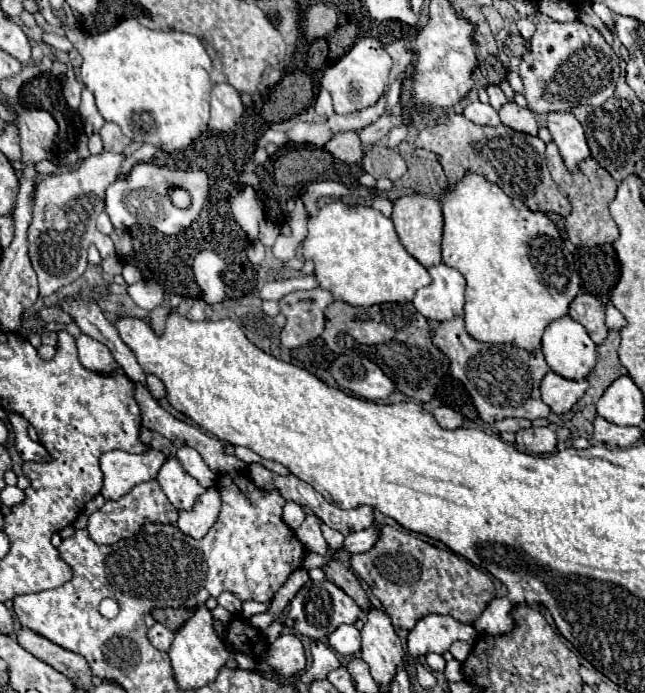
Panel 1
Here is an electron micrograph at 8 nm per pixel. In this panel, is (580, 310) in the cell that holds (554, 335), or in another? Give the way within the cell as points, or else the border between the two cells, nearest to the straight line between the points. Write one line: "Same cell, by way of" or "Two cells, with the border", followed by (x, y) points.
Two cells, with the border (568, 316), (571, 317), (571, 319), (577, 321), (577, 323), (580, 323), (587, 330), (589, 337), (598, 346)

